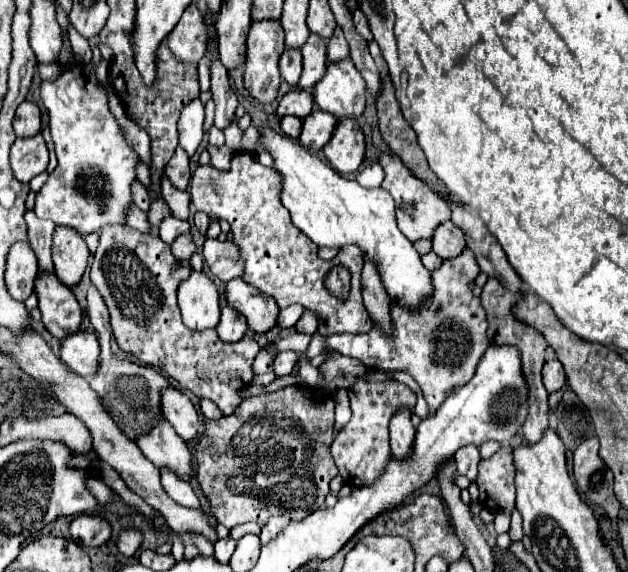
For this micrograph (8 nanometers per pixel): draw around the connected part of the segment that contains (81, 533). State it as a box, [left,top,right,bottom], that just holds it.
[70,514,112,546]

